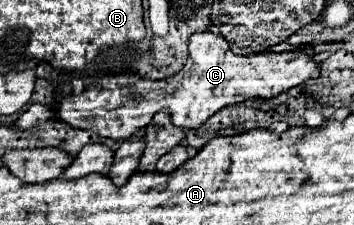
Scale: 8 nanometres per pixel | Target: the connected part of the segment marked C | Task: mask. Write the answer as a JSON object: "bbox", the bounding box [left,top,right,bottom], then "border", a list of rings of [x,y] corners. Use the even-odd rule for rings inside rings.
{"bbox":[58,31,320,141],"border":[[[204,31],[204,33],[194,33],[190,37],[190,43],[188,43],[188,61],[184,65],[184,69],[180,73],[176,73],[174,77],[168,77],[168,79],[160,79],[160,81],[150,81],[150,79],[142,79],[142,77],[136,77],[136,75],[118,75],[118,77],[104,77],[100,83],[88,87],[84,93],[80,95],[70,95],[70,97],[64,97],[58,105],[58,119],[60,121],[66,121],[70,123],[72,127],[78,127],[78,129],[88,129],[88,131],[94,131],[96,135],[100,137],[110,137],[114,141],[120,141],[120,139],[128,139],[132,133],[136,133],[140,127],[146,127],[152,117],[162,111],[162,109],[168,109],[172,119],[178,121],[180,117],[180,123],[176,123],[178,127],[184,127],[184,129],[196,129],[200,127],[210,115],[214,115],[216,111],[220,111],[222,107],[226,105],[234,105],[234,103],[240,103],[240,101],[246,101],[250,97],[262,97],[262,99],[270,99],[270,97],[276,97],[278,93],[290,89],[290,87],[296,87],[296,85],[302,85],[304,81],[308,79],[314,79],[316,75],[320,73],[318,69],[318,63],[314,63],[308,55],[302,55],[300,51],[290,51],[290,53],[270,53],[270,51],[264,51],[264,53],[252,53],[252,55],[236,55],[232,53],[228,41],[222,37],[222,35],[216,35],[216,33],[210,33],[210,31]],[[96,87],[100,89],[106,89],[110,93],[120,93],[120,95],[140,95],[140,101],[132,99],[130,97],[130,103],[116,103],[116,101],[110,101],[110,97],[104,97],[106,103],[96,103]]]}

